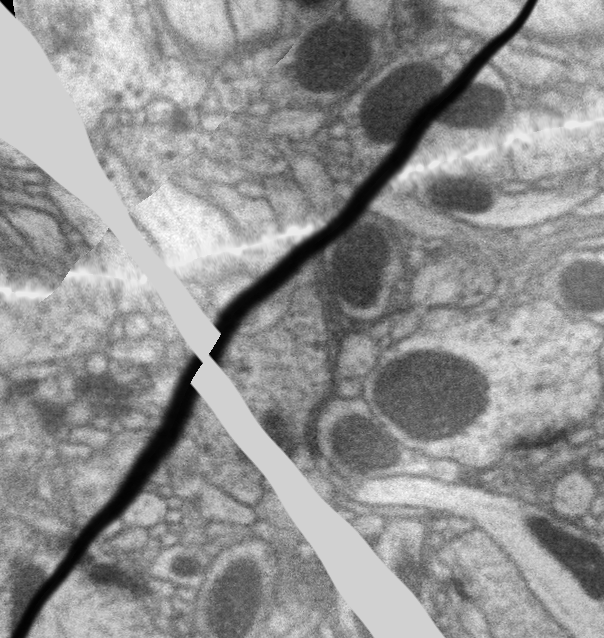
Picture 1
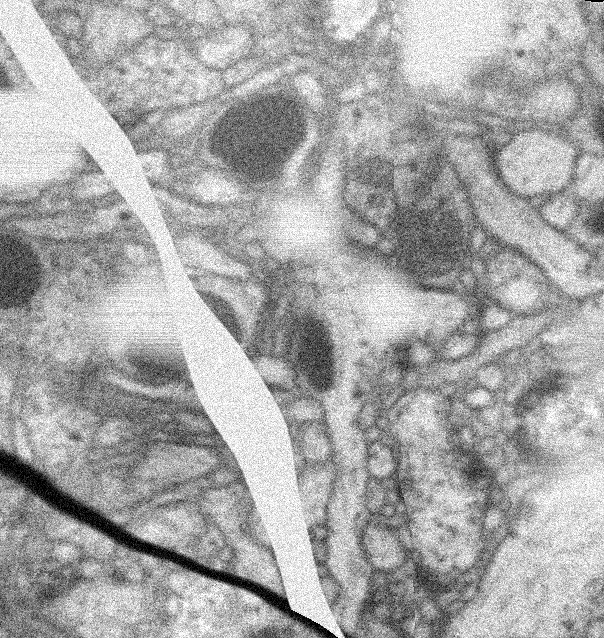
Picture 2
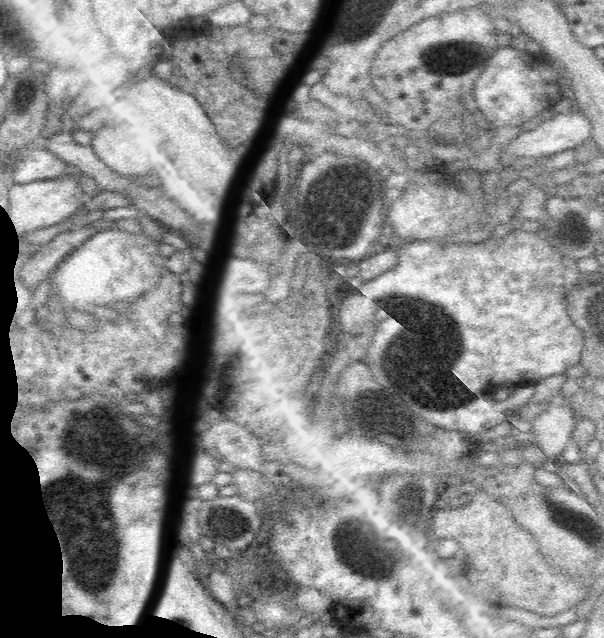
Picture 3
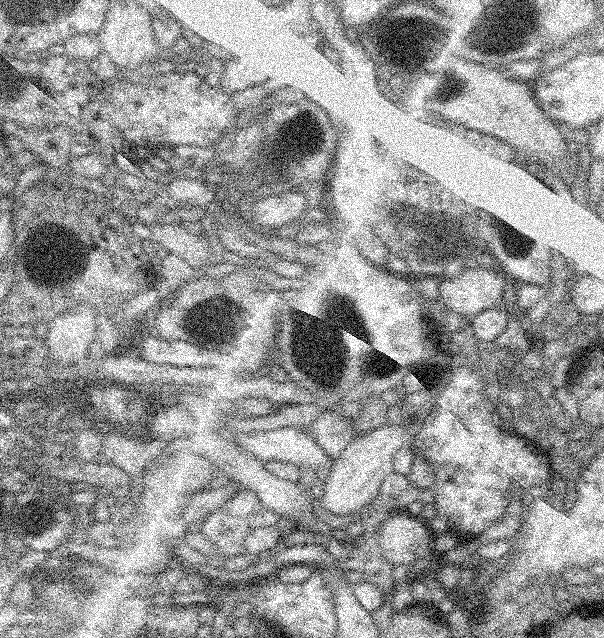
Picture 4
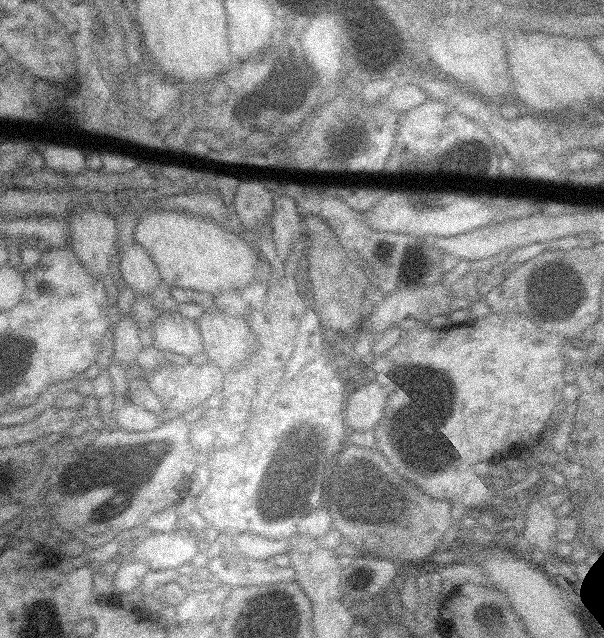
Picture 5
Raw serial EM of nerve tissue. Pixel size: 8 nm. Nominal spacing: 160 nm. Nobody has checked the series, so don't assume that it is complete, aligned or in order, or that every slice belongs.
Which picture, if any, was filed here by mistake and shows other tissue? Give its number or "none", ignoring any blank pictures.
none

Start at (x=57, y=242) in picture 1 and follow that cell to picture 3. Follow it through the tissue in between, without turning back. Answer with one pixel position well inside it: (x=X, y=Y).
(x=116, y=144)

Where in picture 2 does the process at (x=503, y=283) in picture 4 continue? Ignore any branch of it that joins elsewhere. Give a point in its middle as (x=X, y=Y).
(x=436, y=315)

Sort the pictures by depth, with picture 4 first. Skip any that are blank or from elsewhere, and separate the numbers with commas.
4, 2, 3, 1, 5

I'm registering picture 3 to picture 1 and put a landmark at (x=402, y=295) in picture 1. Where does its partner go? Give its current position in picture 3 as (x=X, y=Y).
(x=377, y=238)

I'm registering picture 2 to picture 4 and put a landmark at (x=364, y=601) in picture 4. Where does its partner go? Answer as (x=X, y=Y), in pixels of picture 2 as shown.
(x=333, y=597)

